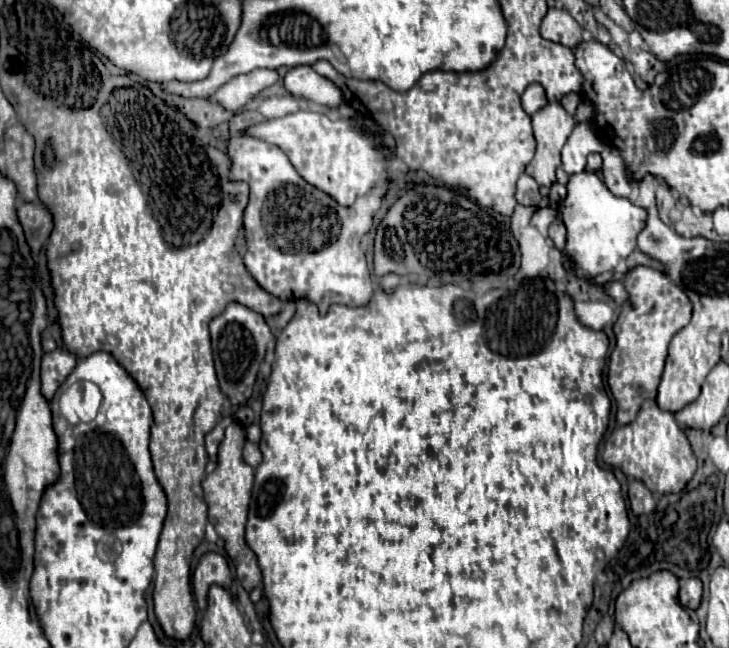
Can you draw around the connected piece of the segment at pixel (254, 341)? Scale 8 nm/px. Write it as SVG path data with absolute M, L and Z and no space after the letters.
M237 302L229 304L217 318L213 318L209 324L209 330L211 330L219 388L231 400L233 406L241 406L249 400L253 392L253 384L259 372L259 362L265 358L265 348L267 348L267 342L271 340L271 330L265 324L261 314Z

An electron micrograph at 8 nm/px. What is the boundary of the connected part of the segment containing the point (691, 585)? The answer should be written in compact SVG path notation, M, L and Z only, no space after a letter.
M689 578L681 584L681 590L679 590L679 602L685 606L685 608L691 608L695 610L701 602L701 594L703 594L703 586L701 586L701 580L699 578Z

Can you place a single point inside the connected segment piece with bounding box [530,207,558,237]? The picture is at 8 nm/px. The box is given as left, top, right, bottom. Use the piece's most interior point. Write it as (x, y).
(542, 219)

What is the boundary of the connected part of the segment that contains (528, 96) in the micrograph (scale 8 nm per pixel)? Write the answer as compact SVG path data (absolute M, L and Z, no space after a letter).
M529 84L521 96L521 102L523 102L523 110L527 114L535 114L537 110L541 110L545 104L547 104L547 98L545 98L545 90L541 84Z

